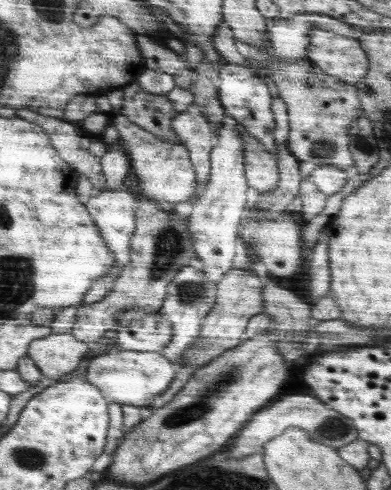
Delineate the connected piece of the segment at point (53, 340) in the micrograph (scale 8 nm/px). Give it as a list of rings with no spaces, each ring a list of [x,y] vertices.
[[[70,333],[51,334],[31,342],[27,356],[42,376],[59,379],[75,371],[90,349]]]

